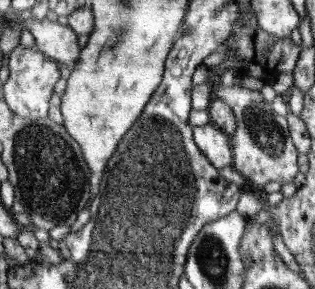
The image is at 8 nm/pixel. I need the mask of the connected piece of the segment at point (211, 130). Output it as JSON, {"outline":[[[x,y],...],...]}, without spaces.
{"outline":[[[213,123],[197,126],[195,129],[196,146],[200,148],[209,162],[217,170],[233,164],[233,154],[229,146],[229,138],[215,127]]]}

